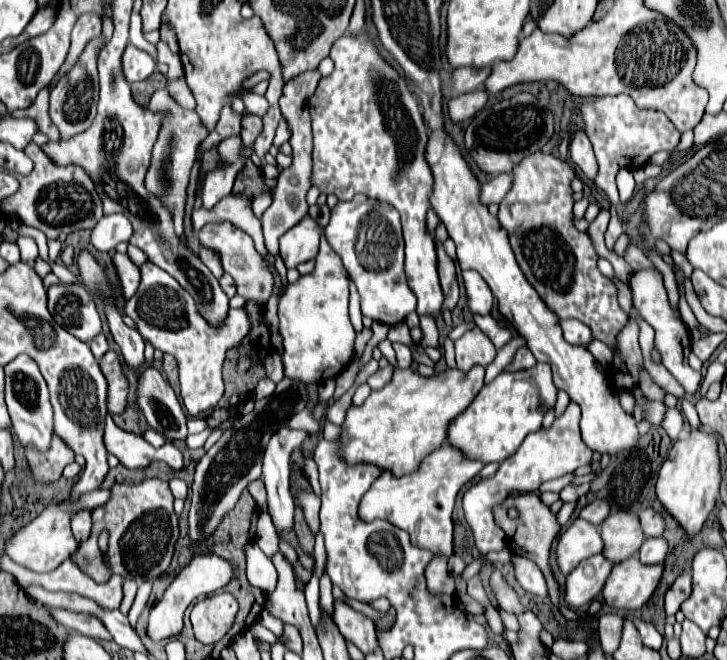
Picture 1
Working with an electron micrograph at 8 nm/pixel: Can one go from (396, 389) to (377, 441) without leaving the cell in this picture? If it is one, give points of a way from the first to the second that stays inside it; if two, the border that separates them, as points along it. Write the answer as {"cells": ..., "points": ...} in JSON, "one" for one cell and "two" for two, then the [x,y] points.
{"cells":"one","points":[[392,414],[385,420]]}

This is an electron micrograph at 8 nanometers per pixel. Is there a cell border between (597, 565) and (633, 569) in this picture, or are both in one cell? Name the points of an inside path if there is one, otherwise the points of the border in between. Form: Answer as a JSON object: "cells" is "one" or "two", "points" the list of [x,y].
{"cells":"two","points":[[600,596],[600,593],[603,591],[604,583],[607,581],[607,578],[609,577],[611,570],[613,569],[613,563]]}

